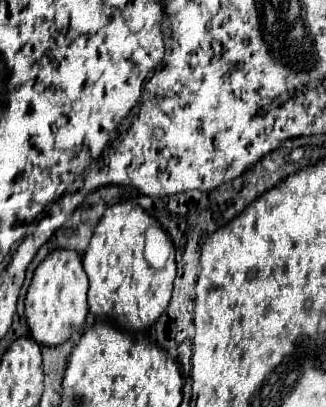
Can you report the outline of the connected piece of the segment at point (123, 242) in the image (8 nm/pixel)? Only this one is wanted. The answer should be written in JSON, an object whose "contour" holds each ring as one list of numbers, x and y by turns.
{"contour":[[133,203,111,205,99,221,91,243,83,255,83,269,89,277,89,311,97,319,107,319,113,323,115,317,117,321,125,323,119,325,121,329,143,331,149,329,165,313,177,271,173,253,163,271,151,267,145,261,145,231,153,223,155,219]]}

